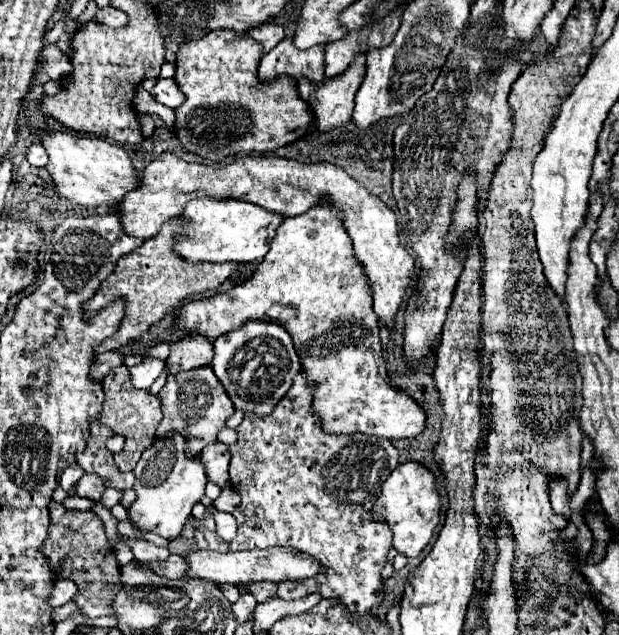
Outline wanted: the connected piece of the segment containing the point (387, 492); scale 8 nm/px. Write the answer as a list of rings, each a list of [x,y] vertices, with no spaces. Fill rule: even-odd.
[[[422,462],[398,464],[382,484],[382,496],[378,498],[374,512],[378,518],[390,522],[390,528],[394,532],[394,540],[392,540],[394,548],[400,554],[406,554],[408,558],[418,556],[422,548],[430,542],[442,512],[442,496],[440,490],[436,488],[434,472],[426,468]]]

